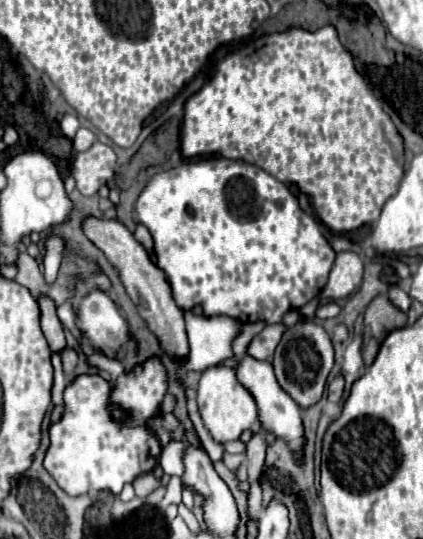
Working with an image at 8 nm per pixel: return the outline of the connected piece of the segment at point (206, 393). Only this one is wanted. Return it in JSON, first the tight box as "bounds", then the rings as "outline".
{"bounds":[196,367,258,443],"outline":[[[208,367],[200,377],[196,403],[202,423],[216,443],[240,439],[240,435],[258,421],[256,403],[252,395],[236,381],[236,373],[232,367]]]}

